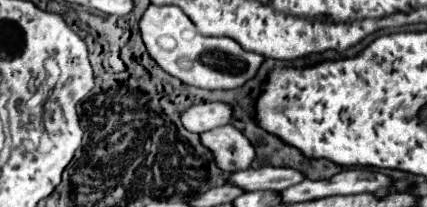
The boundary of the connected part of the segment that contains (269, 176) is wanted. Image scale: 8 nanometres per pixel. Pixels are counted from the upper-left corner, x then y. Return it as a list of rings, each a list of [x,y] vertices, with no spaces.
[[[260,167],[260,169],[244,169],[236,171],[228,177],[230,183],[244,187],[246,191],[258,191],[258,189],[272,189],[272,191],[284,191],[292,185],[302,183],[306,177],[302,171],[292,167]]]

